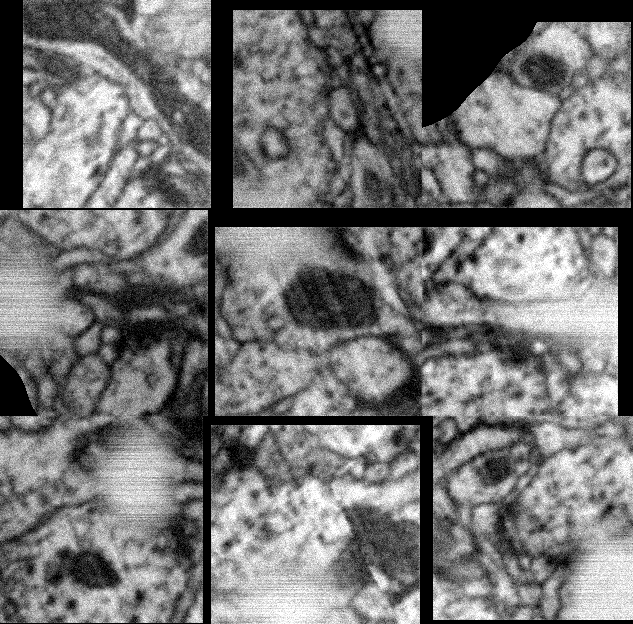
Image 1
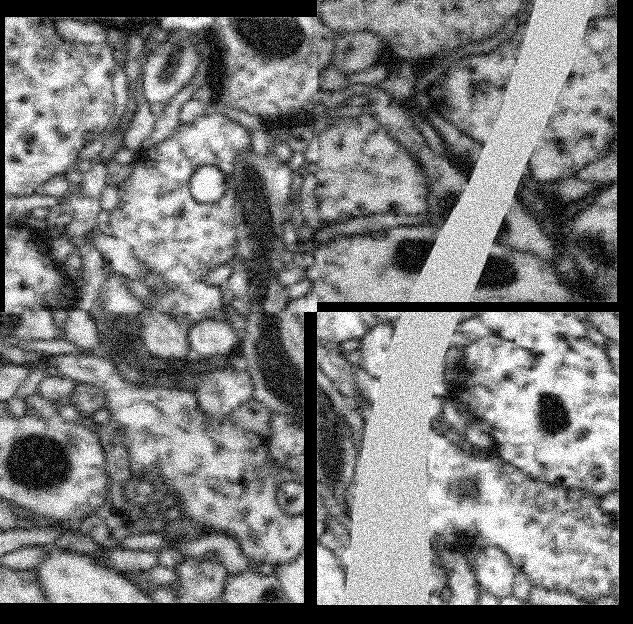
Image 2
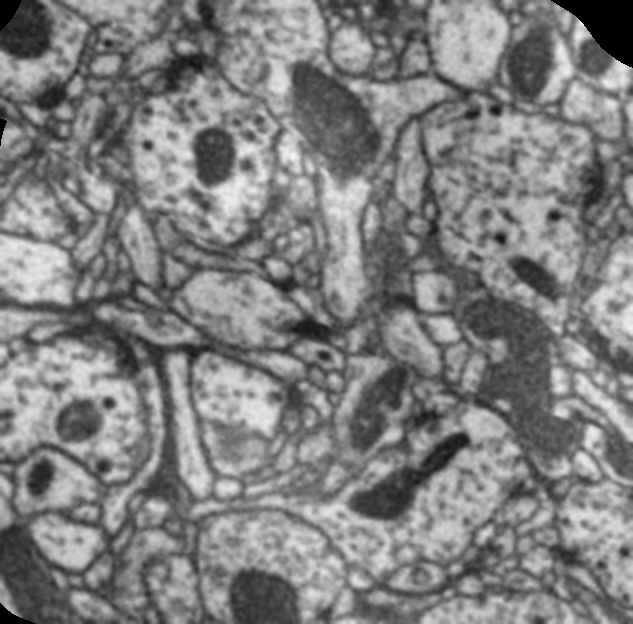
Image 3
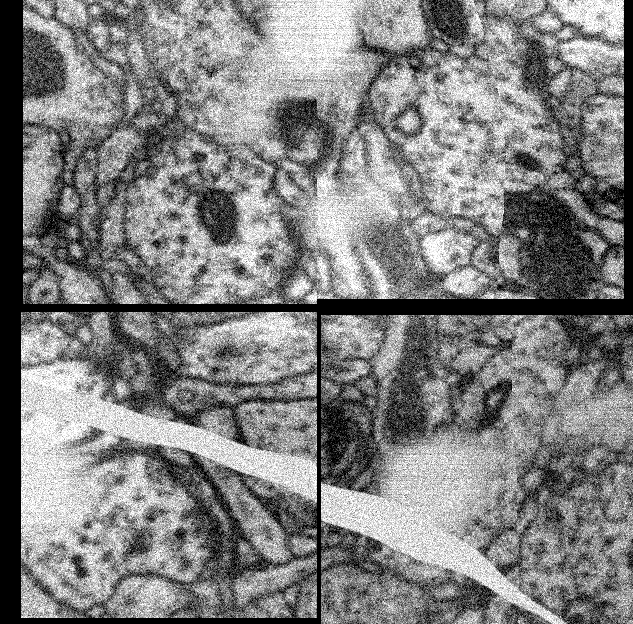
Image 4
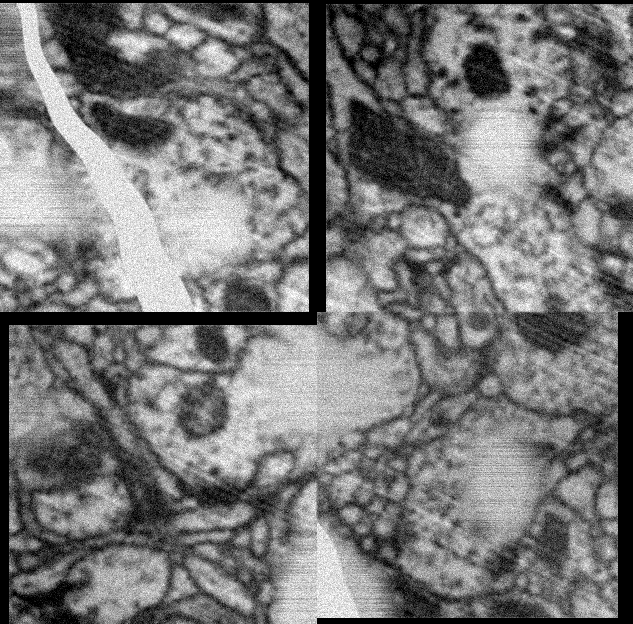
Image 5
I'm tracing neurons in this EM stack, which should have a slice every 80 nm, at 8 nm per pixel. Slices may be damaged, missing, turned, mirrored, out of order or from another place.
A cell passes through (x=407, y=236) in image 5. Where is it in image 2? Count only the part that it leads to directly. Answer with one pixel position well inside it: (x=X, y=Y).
(x=494, y=572)

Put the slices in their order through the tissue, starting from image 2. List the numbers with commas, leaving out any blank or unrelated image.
2, 1, 4, 3, 5

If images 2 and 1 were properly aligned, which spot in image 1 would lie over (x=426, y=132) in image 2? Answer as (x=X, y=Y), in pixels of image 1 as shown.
(x=510, y=330)

